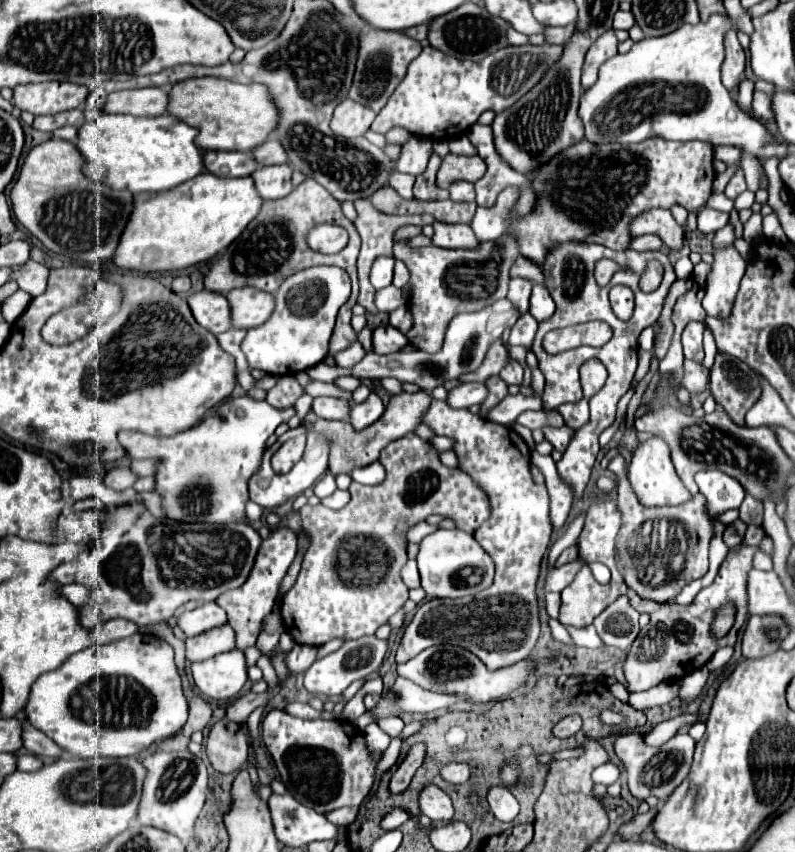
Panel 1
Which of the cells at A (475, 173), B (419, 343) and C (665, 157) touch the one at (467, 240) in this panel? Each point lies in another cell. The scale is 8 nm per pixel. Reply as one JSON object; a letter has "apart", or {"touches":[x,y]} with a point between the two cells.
{"A":"apart","B":{"touches":[456,248]},"C":{"touches":[474,233]}}

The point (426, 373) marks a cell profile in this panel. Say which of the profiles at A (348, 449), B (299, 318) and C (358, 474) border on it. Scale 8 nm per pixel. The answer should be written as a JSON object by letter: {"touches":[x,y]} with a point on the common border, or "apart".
{"A":{"touches":[424,390]},"B":{"touches":[314,365]},"C":"apart"}

